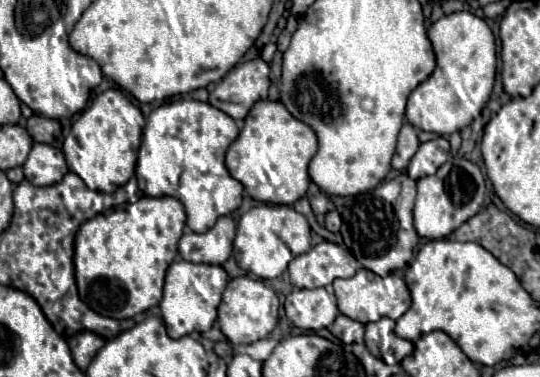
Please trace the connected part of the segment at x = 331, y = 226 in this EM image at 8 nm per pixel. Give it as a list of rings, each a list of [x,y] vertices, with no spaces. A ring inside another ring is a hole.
[[[332,210],[326,214],[325,227],[332,233],[340,231],[342,218],[337,210]]]

